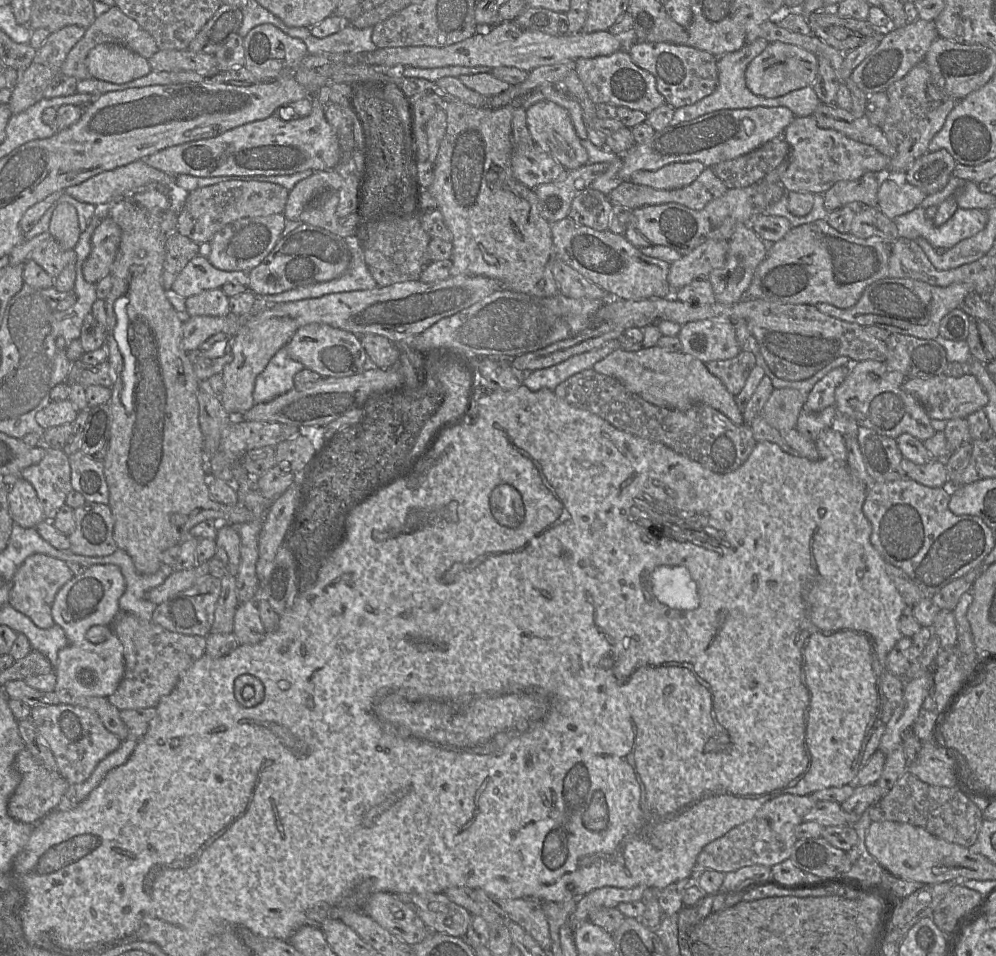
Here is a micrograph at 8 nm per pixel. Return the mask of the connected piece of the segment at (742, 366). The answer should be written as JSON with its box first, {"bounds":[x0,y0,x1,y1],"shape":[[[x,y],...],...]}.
{"bounds":[705,350,757,396],"shape":[[[742,350],[732,359],[710,361],[705,365],[709,372],[719,378],[726,389],[736,396],[745,386],[750,372],[757,364],[752,352]]]}

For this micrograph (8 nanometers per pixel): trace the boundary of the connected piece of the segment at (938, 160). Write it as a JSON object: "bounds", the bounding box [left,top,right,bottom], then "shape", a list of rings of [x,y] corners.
{"bounds":[902,149,956,196],"shape":[[[945,149],[928,151],[913,163],[902,179],[918,187],[928,196],[945,188],[956,164]]]}

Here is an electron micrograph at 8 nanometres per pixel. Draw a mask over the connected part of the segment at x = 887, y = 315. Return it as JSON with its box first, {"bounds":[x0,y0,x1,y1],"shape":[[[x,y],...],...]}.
{"bounds":[816,278,974,340],"shape":[[[882,278],[865,288],[859,301],[851,308],[841,309],[831,304],[820,303],[816,307],[824,314],[862,327],[877,326],[890,334],[903,334],[920,339],[936,340],[939,336],[941,320],[952,310],[960,308],[965,297],[974,292],[971,284],[959,283],[947,287],[932,286],[923,281],[909,278]]]}

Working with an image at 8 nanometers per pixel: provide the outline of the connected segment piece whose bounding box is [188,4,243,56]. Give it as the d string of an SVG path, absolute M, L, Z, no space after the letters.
M222 4L214 16L199 31L188 49L215 56L215 54L235 35L243 20L240 8Z

